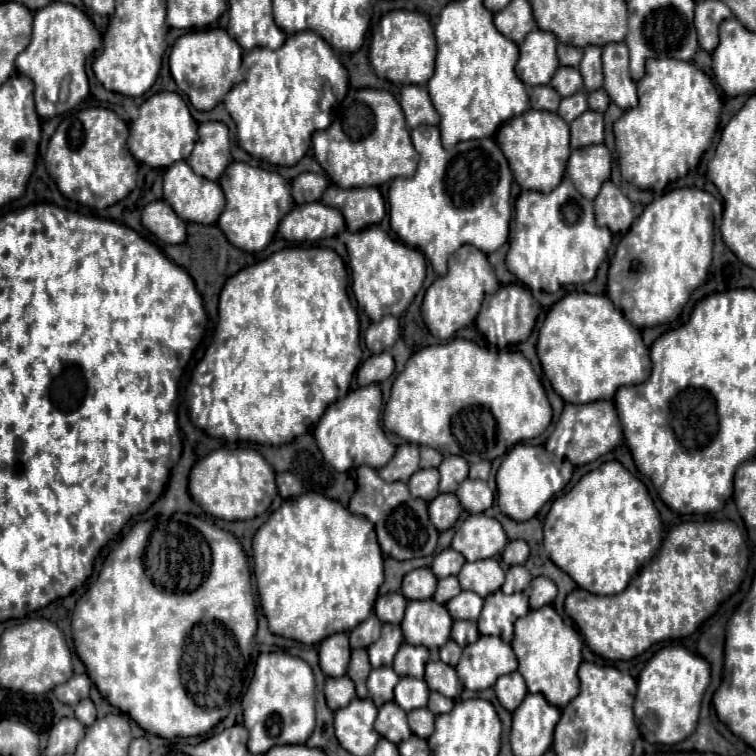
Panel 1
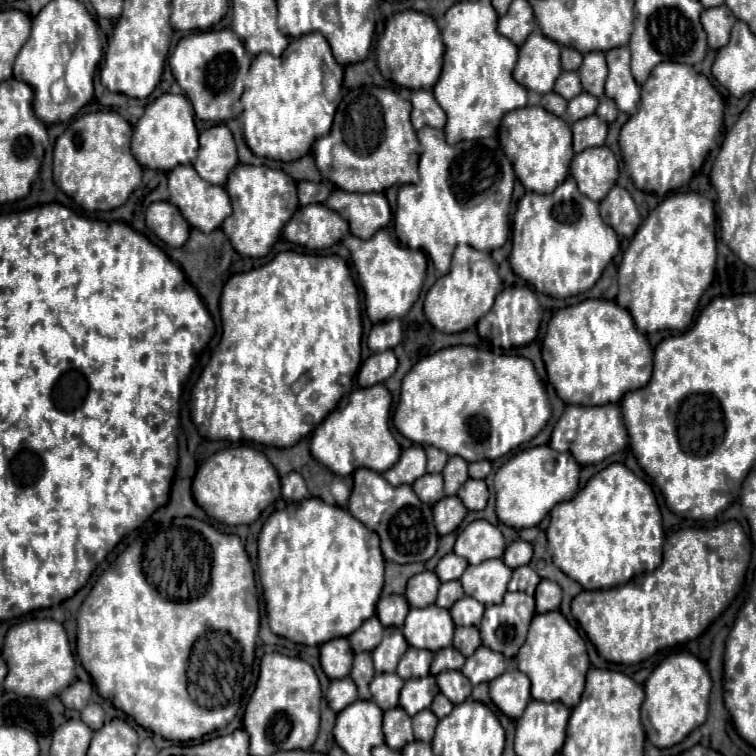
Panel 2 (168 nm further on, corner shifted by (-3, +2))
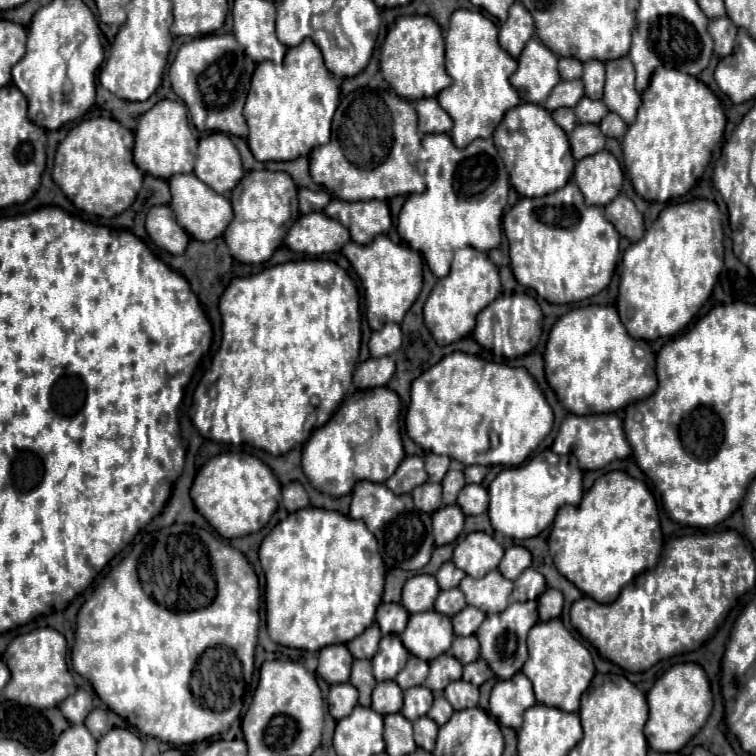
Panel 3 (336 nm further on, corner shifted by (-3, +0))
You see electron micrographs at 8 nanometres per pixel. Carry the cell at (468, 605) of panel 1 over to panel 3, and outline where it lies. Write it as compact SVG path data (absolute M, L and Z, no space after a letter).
M466 606L464 610L460 610L460 614L452 616L452 626L454 626L454 634L456 636L472 636L480 622L486 618L486 614L474 606Z

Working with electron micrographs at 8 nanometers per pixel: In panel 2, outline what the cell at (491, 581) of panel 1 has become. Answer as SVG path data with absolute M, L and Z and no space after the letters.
M486 560L484 564L468 566L460 582L466 596L472 596L488 606L500 604L510 578L512 570L502 560Z

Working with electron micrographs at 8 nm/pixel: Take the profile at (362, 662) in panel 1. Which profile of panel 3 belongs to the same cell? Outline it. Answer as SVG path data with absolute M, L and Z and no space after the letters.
M354 660L352 674L350 674L350 684L356 686L356 690L360 692L360 704L370 706L370 694L376 686L376 680L372 676L370 660Z

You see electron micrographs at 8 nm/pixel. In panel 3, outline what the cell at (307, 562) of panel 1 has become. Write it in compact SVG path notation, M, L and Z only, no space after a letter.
M314 506L298 510L296 514L290 514L286 520L278 522L272 528L272 532L262 540L262 544L260 544L260 564L262 564L262 570L266 574L266 618L268 618L266 622L268 622L268 634L276 644L282 644L282 646L288 646L288 648L300 648L300 650L318 652L320 648L330 646L330 644L346 644L352 638L356 638L358 634L362 634L368 626L374 624L374 614L376 614L376 608L378 608L378 604L382 600L382 592L384 592L386 568L384 568L382 558L380 558L376 538L368 532L368 528L364 526L362 520L352 520L350 516L344 516L344 514L336 512L336 510L314 508Z

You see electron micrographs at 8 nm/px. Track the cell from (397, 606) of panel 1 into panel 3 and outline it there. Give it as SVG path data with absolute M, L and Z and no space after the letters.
M380 604L376 610L376 624L382 634L400 634L408 622L408 612L402 604Z

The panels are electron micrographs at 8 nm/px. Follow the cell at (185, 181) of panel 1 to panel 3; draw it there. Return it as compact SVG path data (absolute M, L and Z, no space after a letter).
M176 174L168 180L170 184L170 192L172 192L172 210L176 214L176 220L180 222L180 226L184 226L184 230L188 230L188 234L196 240L212 240L216 236L222 236L228 222L232 220L232 206L230 206L230 198L216 194L210 186L206 186L204 182L200 182L200 178L196 178L194 174Z

